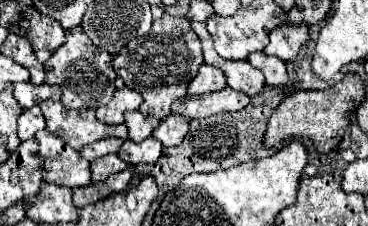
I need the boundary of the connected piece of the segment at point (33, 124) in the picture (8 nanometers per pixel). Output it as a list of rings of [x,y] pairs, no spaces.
[[[30,107],[30,109],[24,109],[18,117],[18,137],[22,141],[26,139],[32,139],[36,135],[36,131],[44,129],[46,127],[46,119],[40,111],[40,107]]]

